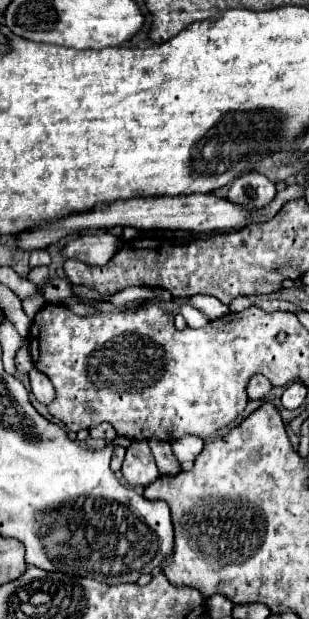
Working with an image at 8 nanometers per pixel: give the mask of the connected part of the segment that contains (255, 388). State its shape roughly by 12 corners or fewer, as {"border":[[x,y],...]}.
{"border":[[255,375],[247,385],[251,401],[265,399],[273,385]]}

